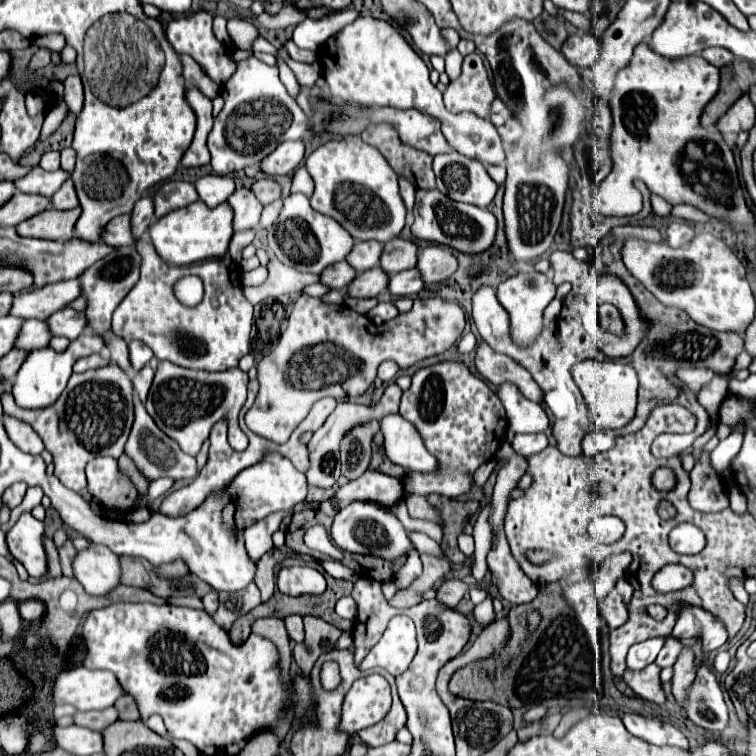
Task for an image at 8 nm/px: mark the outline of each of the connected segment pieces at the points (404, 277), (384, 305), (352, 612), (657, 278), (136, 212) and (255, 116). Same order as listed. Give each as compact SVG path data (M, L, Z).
M403 270L401 274L393 274L389 278L389 286L387 286L387 292L395 298L401 298L401 296L413 296L417 294L419 290L423 288L423 280L421 276L417 274L417 270Z
M380 302L371 311L367 313L368 318L379 316L384 322L392 320L398 316L399 311L394 306L393 302Z
M343 596L337 606L335 606L335 612L341 616L341 618L347 618L347 620L353 620L357 616L357 604L351 596Z
M699 234L683 248L655 244L641 238L627 238L623 244L623 262L643 286L663 304L683 308L697 324L717 332L743 334L755 316L755 298L751 294L745 266L731 248L713 234Z
M143 196L131 212L131 230L135 240L139 240L139 236L149 228L153 218L153 200L149 196Z
M257 58L241 60L233 78L221 86L221 96L225 106L215 118L213 130L207 138L211 166L217 174L231 174L259 164L269 150L275 150L281 142L301 140L309 132L307 116L281 84L277 66L267 66Z

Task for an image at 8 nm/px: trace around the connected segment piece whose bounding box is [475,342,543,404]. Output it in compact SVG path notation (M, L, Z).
M479 342L475 348L475 368L483 380L489 384L501 384L501 382L515 382L521 394L533 402L543 402L543 394L523 366L513 362L509 356L499 354L491 350L485 342Z

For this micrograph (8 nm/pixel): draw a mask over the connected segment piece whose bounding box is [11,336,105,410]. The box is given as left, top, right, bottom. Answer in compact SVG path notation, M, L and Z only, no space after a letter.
M77 336L69 346L67 350L63 352L55 352L51 346L45 346L45 348L37 348L37 350L31 350L25 358L25 362L21 364L21 370L17 372L15 376L15 382L13 382L13 398L15 402L21 406L21 408L43 408L43 406L51 406L59 396L61 392L65 390L67 386L67 380L71 376L71 368L73 364L83 358L83 356L89 356L93 352L101 352L103 348L103 340L97 338L97 336Z

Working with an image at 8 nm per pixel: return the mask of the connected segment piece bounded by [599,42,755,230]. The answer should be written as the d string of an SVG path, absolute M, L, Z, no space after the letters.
M639 42L631 62L617 72L615 90L609 96L609 106L613 112L613 126L609 134L613 170L599 186L609 186L609 182L617 182L617 186L629 186L629 182L641 178L643 182L647 182L653 194L665 198L669 204L697 206L713 218L729 222L735 230L743 230L745 226L755 224L755 218L747 210L743 200L743 188L737 176L731 148L725 144L723 136L717 130L713 132L701 128L699 124L701 110L717 94L717 90L719 68L705 62L705 58L701 58L699 54L677 58L677 62L673 62L671 58L661 58L661 54L653 54L647 42Z

